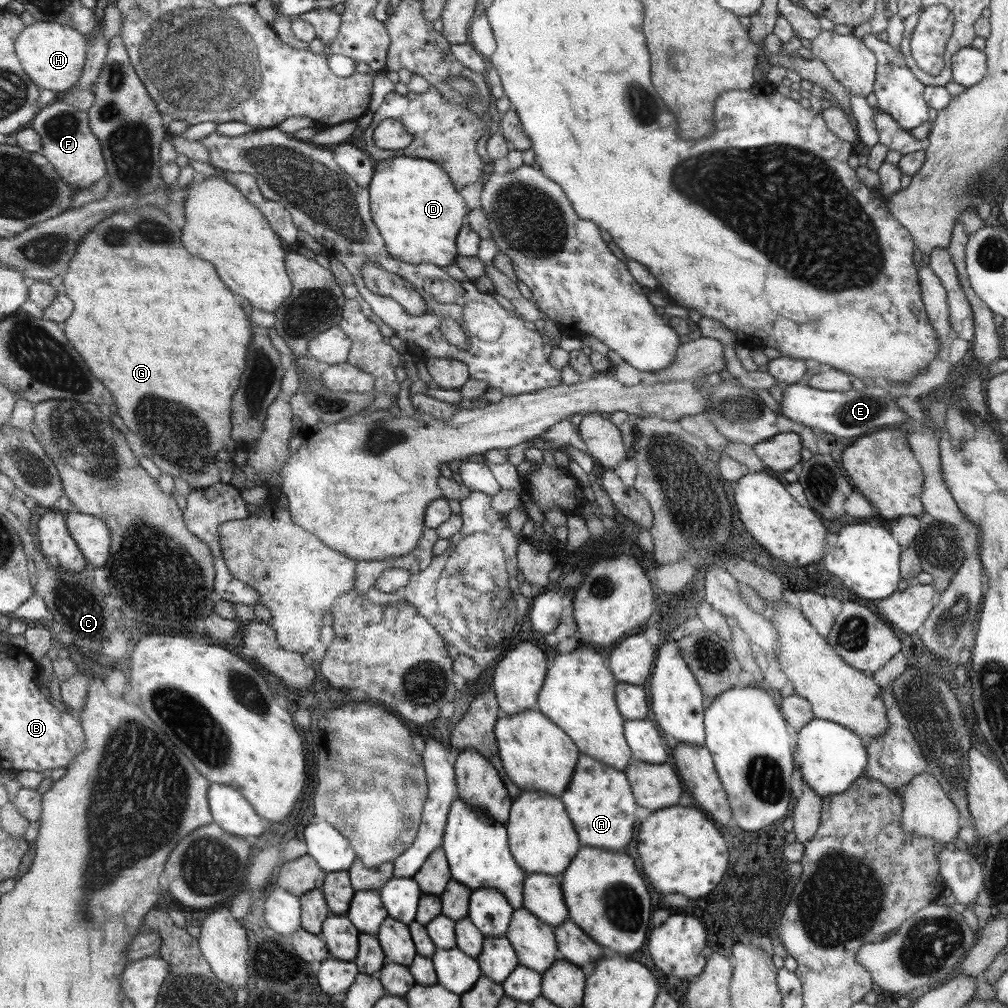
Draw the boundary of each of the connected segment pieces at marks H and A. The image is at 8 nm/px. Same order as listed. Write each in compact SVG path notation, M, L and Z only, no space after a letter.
M37 21L26 27L16 42L16 51L23 68L41 89L55 92L58 96L71 91L79 82L87 64L88 49L92 37L84 35L72 26L58 22Z
M579 756L573 778L559 797L563 804L567 804L571 820L575 820L575 832L579 832L579 840L583 840L583 846L615 850L625 846L633 836L631 830L637 804L631 796L625 775L622 770L603 764L593 757Z

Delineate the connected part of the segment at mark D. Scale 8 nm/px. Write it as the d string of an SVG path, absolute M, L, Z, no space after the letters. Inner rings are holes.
M405 156L374 161L374 166L375 174L369 186L372 216L386 240L390 254L396 260L409 265L430 263L447 268L451 264L456 264L455 260L460 256L457 248L458 236L471 210L454 182L451 181L446 169L431 160Z

